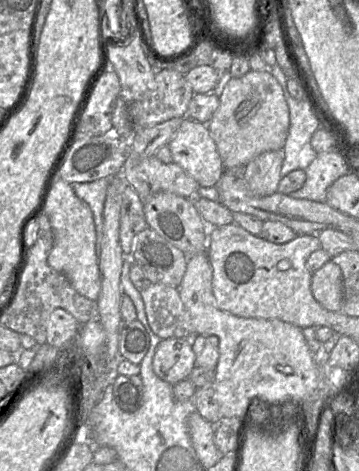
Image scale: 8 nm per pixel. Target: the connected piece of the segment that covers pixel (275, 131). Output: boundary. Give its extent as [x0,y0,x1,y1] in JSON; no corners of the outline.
[207,70,290,171]

